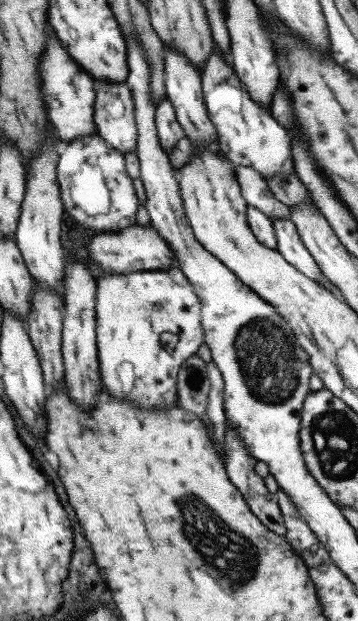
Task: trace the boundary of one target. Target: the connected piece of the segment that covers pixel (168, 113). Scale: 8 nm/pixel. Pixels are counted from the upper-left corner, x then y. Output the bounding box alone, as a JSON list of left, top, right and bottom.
[154,97,185,154]

